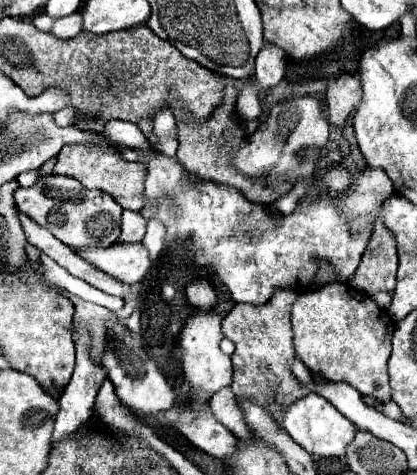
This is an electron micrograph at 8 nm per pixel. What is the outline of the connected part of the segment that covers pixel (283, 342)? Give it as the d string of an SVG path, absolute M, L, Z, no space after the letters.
M278 290L268 304L250 306L236 304L232 312L222 320L222 330L228 340L234 342L236 350L232 354L234 364L234 382L232 392L238 398L254 398L254 402L262 402L274 420L280 422L282 410L304 396L304 388L298 384L294 374L290 372L290 362L294 360L292 346L292 324L290 324L290 306L294 304L298 294L294 290Z

